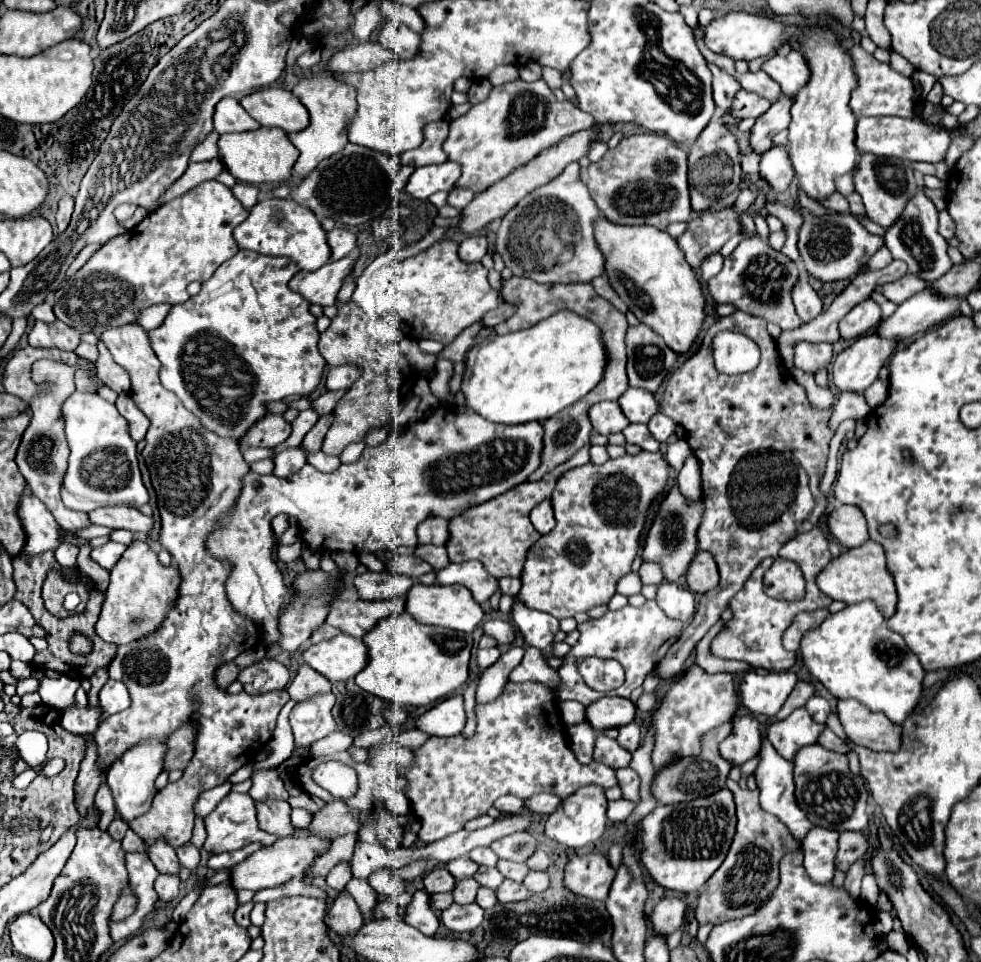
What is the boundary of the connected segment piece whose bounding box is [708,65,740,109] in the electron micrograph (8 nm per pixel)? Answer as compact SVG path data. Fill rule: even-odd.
M708 65L712 71L712 91L714 91L714 103L720 109L728 109L732 103L732 97L736 95L736 91L740 89L740 83L730 77L728 73L724 73L720 67L716 65Z

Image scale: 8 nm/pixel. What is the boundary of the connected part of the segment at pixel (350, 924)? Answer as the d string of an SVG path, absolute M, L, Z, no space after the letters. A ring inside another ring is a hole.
M342 893L326 911L324 923L328 925L328 933L352 933L362 927L362 913L350 893Z

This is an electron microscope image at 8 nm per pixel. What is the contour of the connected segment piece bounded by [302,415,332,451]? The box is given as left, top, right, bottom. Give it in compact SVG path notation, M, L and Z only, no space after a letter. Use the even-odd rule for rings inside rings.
M324 415L324 417L320 417L318 423L306 433L302 445L304 445L308 451L320 451L320 441L324 439L324 431L326 431L328 425L332 423L330 417L332 417L332 415Z

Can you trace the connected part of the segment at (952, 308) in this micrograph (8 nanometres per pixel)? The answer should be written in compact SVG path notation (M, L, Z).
M926 287L908 301L904 301L896 313L888 319L882 319L874 329L882 339L910 339L916 333L926 331L932 325L938 325L958 313L960 297L940 297Z

